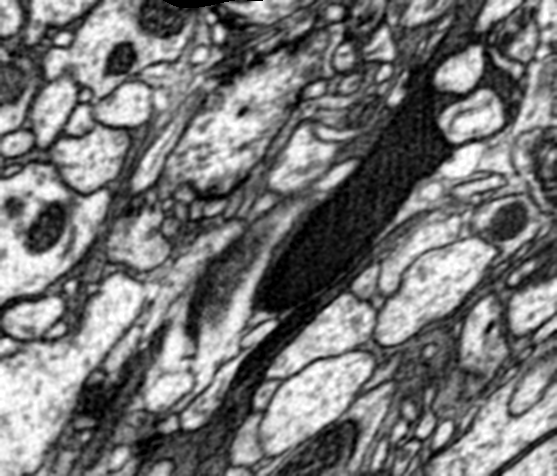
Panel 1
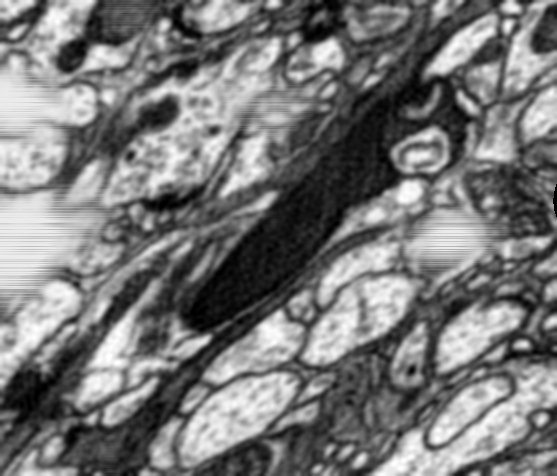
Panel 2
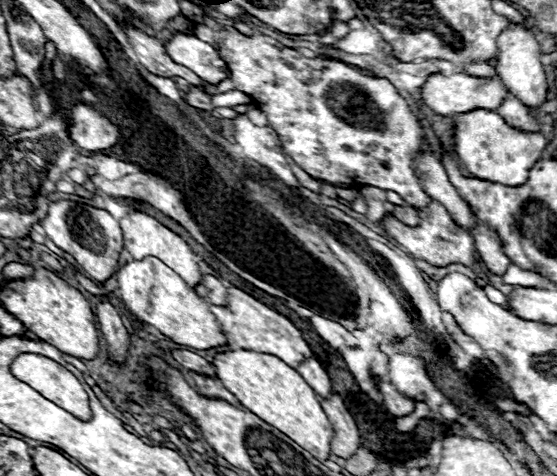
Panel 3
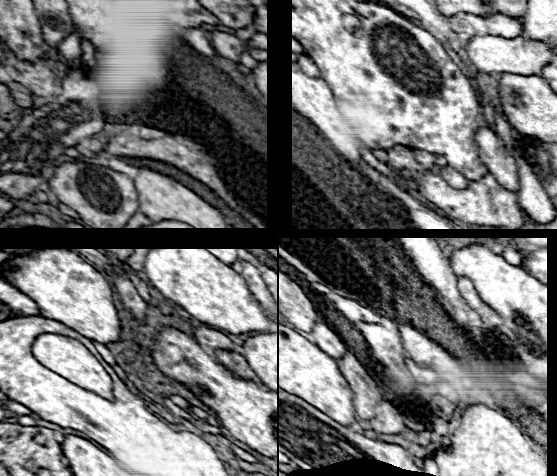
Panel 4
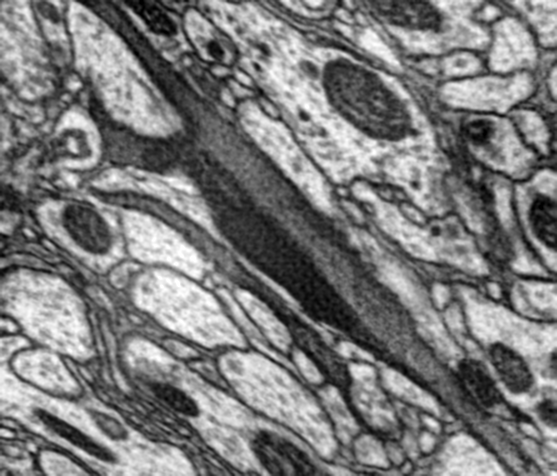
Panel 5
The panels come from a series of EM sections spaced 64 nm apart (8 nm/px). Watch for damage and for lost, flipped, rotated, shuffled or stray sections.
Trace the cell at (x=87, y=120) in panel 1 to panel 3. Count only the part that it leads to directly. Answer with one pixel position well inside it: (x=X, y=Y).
(x=511, y=108)

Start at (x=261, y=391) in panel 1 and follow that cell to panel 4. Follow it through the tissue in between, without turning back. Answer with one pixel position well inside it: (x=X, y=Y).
(x=323, y=337)

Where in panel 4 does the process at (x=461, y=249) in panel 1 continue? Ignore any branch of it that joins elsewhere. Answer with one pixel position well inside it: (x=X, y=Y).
(x=206, y=290)

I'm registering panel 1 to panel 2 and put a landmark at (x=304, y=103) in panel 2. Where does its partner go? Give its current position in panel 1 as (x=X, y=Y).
(x=356, y=88)

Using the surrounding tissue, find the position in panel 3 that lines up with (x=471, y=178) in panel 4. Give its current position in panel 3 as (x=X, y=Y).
(x=426, y=215)

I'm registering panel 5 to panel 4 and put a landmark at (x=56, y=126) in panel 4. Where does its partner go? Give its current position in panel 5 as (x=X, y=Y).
(x=42, y=165)

